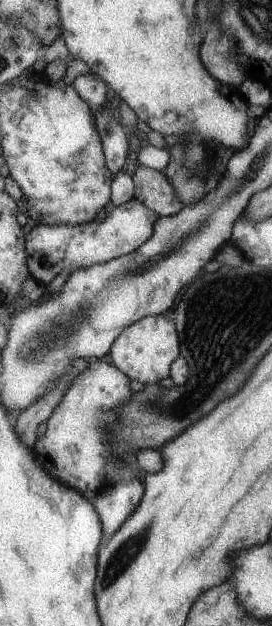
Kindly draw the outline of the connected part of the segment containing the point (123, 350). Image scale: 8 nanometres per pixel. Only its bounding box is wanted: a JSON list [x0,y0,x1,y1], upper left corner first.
[107,314,180,385]

